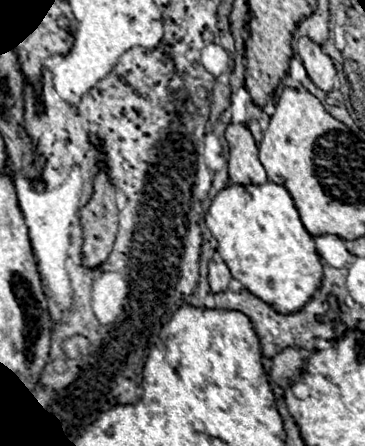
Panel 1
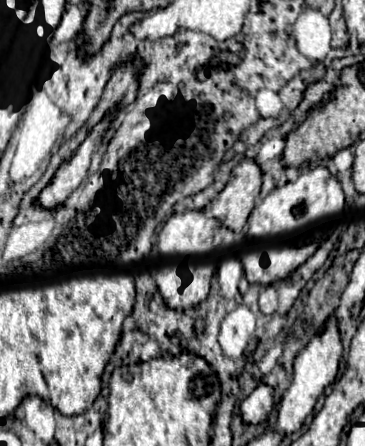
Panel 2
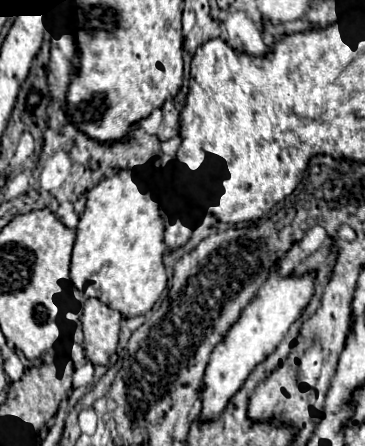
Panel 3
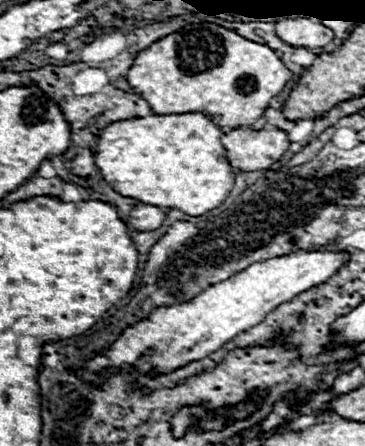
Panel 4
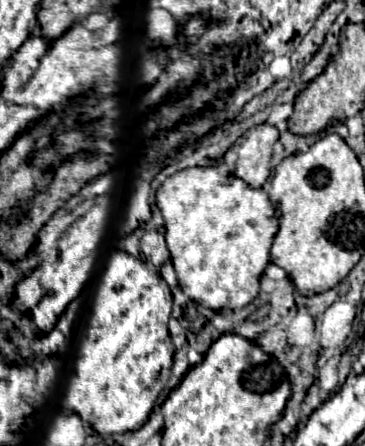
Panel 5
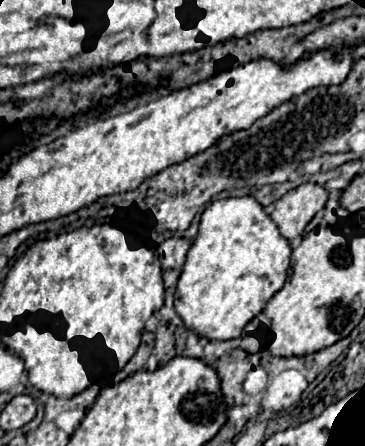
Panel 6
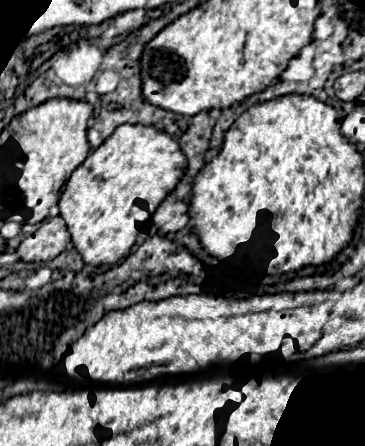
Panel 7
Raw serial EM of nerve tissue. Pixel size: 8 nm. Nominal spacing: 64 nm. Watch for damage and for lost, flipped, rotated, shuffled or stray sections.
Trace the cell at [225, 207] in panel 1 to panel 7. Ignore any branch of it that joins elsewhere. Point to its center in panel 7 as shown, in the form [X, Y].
[107, 197]

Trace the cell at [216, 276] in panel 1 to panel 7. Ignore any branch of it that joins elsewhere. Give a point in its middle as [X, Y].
[171, 214]

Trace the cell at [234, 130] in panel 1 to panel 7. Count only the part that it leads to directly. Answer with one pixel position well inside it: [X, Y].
[52, 237]

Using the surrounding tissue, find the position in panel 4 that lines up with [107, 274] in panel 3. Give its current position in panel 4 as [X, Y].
[190, 157]

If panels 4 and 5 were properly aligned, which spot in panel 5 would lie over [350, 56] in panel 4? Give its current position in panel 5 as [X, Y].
[362, 80]

